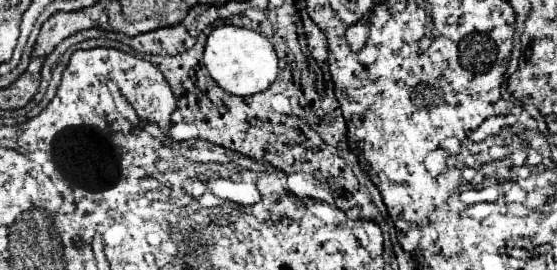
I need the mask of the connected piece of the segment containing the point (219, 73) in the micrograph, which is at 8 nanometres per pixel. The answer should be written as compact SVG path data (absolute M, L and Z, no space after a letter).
M221 25L213 29L205 43L205 67L213 81L231 95L255 95L271 87L277 77L277 53L269 39L253 29Z

